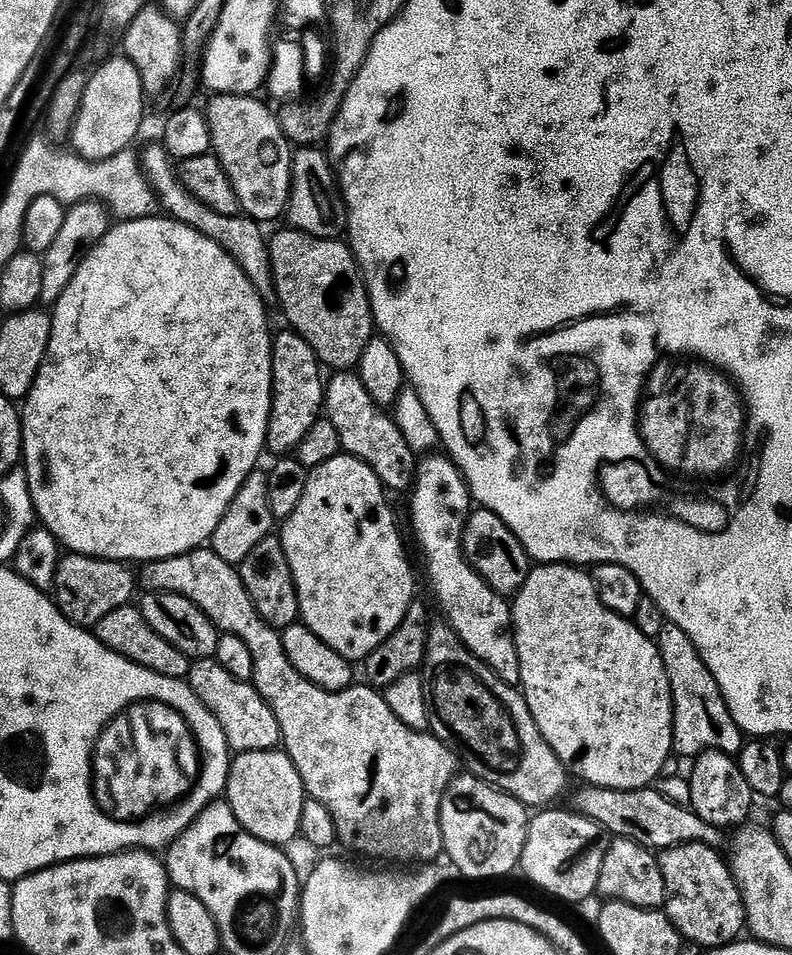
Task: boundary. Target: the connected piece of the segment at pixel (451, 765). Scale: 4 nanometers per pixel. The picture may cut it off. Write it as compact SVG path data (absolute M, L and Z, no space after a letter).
M201 546L184 556L153 560L145 563L143 568L142 584L148 592L169 592L194 602L194 606L202 609L221 633L242 638L242 642L250 646L250 654L254 654L251 683L270 710L274 710L274 718L278 718L283 751L294 762L305 793L330 810L341 845L344 843L350 851L373 856L376 860L417 860L420 866L431 865L442 856L444 839L440 807L446 790L458 775L458 769L456 756L451 752L453 749L447 743L444 745L439 735L431 731L415 732L398 722L398 718L394 718L394 710L386 706L383 695L371 686L327 692L302 678L302 674L290 666L290 658L286 658L281 633L269 626L258 614L254 602L250 602L250 594L239 571L207 547Z

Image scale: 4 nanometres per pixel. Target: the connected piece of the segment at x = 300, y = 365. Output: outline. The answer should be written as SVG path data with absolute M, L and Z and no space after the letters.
M285 330L276 332L272 341L272 413L268 423L268 443L266 445L269 453L273 452L273 457L284 458L295 453L296 447L310 434L310 426L314 426L317 420L321 419L325 411L324 393L326 391L325 377L320 377L322 365L316 359L314 350L297 332Z

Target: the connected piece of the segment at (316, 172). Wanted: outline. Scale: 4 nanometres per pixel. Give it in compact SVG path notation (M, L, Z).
M319 147L296 148L292 158L292 193L288 199L286 220L297 232L318 238L338 240L346 232L346 209L332 161Z

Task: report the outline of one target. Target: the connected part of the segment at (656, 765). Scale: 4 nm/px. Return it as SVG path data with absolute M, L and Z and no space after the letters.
M541 564L533 567L528 573L526 582L520 587L511 601L512 627L516 638L518 650L518 662L520 663L519 687L524 688L524 700L528 703L528 712L540 731L540 740L550 745L554 750L557 761L569 768L567 771L573 777L581 776L585 785L593 788L609 788L610 790L622 790L633 792L639 788L655 785L660 780L660 771L665 765L668 756L673 755L672 746L672 687L670 678L666 674L666 666L662 662L660 645L657 641L646 638L642 630L638 630L631 619L619 616L611 612L600 601L600 595L596 589L596 581L588 576L583 567L570 564Z

